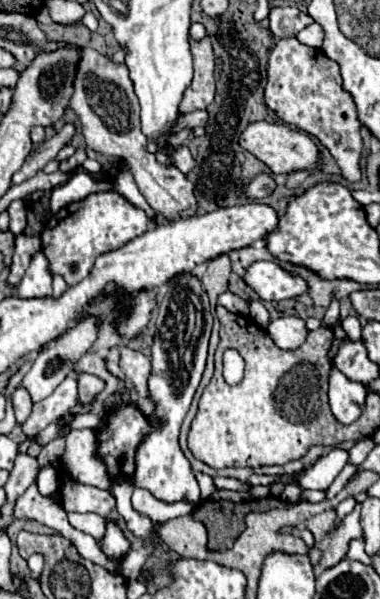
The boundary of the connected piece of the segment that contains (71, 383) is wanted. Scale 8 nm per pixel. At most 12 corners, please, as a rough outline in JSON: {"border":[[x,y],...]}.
{"border":[[71,373],[22,424],[27,436],[55,423],[79,403]]}

